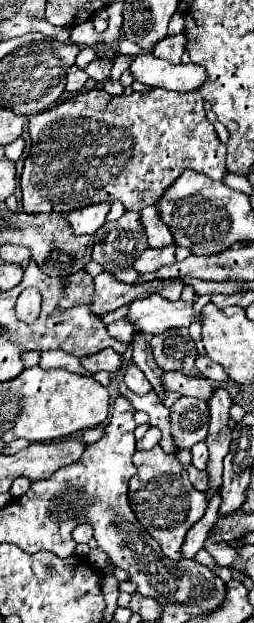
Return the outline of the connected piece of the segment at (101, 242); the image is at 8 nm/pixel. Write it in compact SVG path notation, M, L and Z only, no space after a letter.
M125 213L117 221L107 221L95 233L93 261L103 265L105 271L115 273L129 269L131 263L149 247L147 235L139 213Z

